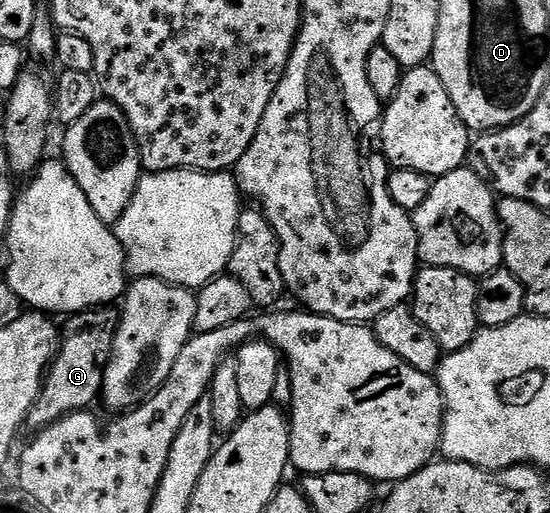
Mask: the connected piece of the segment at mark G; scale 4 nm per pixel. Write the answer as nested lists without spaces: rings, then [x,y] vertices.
[[[103,306],[101,308],[89,308],[87,312],[75,312],[70,324],[70,329],[65,329],[58,345],[58,352],[46,373],[46,379],[42,382],[42,389],[32,406],[30,413],[26,415],[25,427],[27,429],[41,430],[54,424],[57,420],[70,416],[74,412],[84,412],[91,407],[93,400],[97,401],[102,395],[102,383],[106,367],[110,361],[110,355],[114,349],[114,339],[118,333],[118,321],[120,312],[117,307]]]

